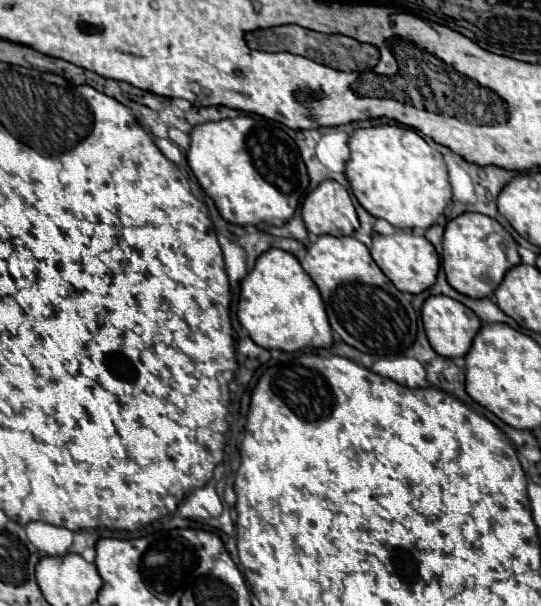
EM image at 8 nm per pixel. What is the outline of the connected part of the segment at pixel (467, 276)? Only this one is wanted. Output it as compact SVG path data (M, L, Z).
M463 213L447 223L443 243L443 269L449 285L459 293L473 299L489 297L503 281L505 273L519 263L521 257L513 237L495 219L481 213Z

